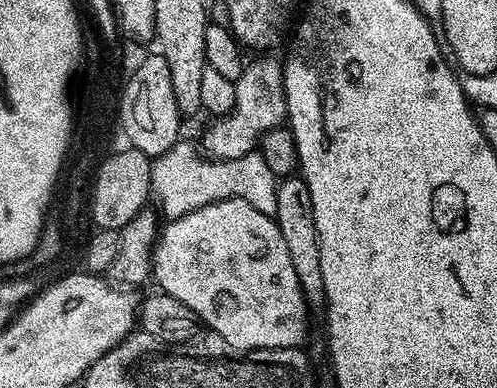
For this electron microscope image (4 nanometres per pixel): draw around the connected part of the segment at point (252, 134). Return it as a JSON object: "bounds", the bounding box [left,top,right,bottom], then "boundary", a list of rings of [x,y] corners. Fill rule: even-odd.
{"bounds":[201,57,287,159],"boundary":[[[255,57],[246,64],[241,77],[234,80],[235,104],[227,115],[218,116],[207,127],[201,147],[210,158],[236,159],[252,154],[259,146],[259,139],[274,127],[284,126],[287,118],[283,64],[277,58]],[[207,150],[207,151],[206,151]]]}

